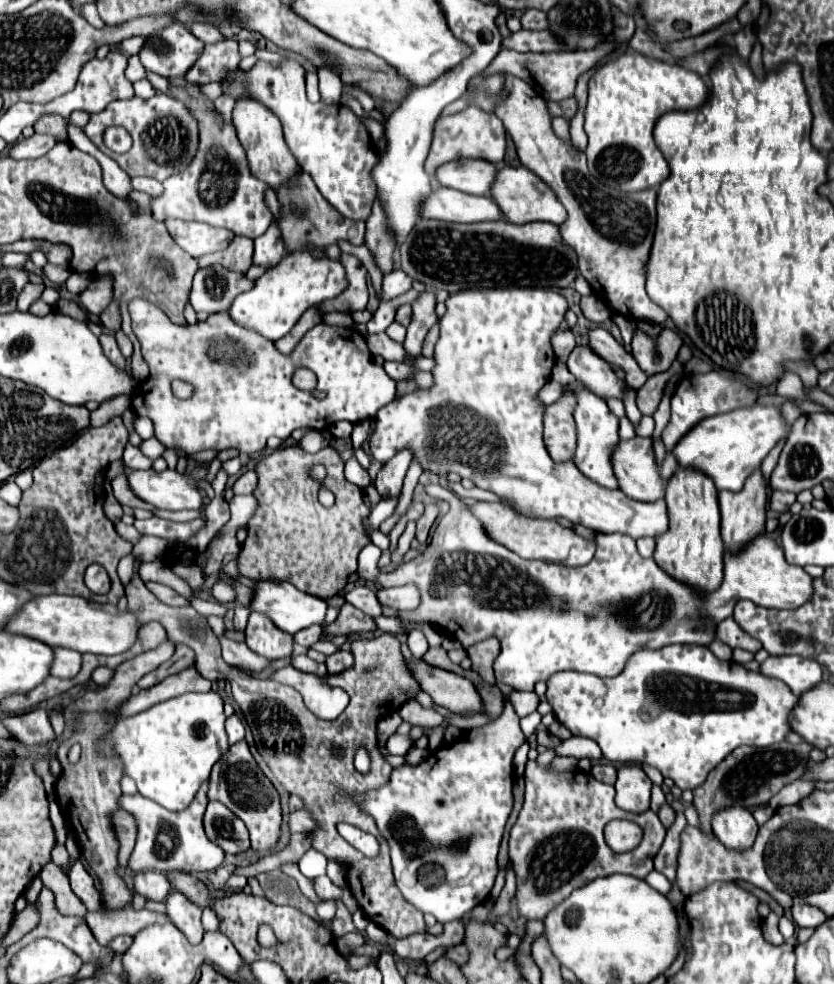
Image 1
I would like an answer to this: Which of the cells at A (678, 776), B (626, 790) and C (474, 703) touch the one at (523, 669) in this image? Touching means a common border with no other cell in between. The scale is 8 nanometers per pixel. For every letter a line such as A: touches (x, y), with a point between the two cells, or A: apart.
A: touches (626, 661)
B: apart
C: apart

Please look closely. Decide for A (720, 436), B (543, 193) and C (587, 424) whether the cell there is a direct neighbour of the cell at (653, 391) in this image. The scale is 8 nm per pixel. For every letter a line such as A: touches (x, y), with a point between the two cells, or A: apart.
A: apart
B: apart
C: apart

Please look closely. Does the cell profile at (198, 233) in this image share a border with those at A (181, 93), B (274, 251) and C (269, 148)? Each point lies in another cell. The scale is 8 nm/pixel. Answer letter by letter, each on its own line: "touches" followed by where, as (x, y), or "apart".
A: touches (202, 222)
B: apart
C: apart

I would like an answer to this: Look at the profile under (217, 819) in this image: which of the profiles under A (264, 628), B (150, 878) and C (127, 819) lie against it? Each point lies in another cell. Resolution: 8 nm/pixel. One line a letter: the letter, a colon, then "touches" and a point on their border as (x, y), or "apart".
A: apart
B: apart
C: apart

